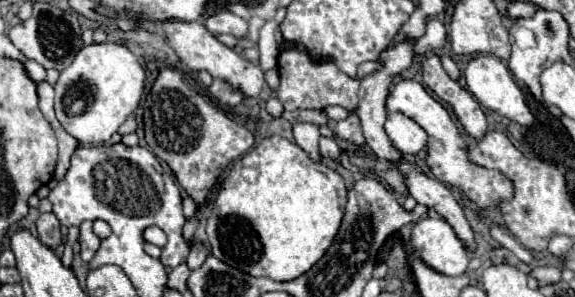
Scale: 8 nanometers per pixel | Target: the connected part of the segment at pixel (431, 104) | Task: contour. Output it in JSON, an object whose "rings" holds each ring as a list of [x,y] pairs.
{"rings":[[[399,80],[393,86],[393,90],[389,92],[385,108],[409,116],[411,120],[415,120],[427,132],[427,136],[429,136],[427,164],[429,164],[431,172],[441,182],[447,182],[447,184],[459,188],[479,208],[493,208],[493,206],[499,204],[499,200],[509,200],[511,198],[513,188],[511,188],[509,180],[503,180],[503,176],[499,176],[499,172],[491,172],[487,168],[475,168],[475,164],[471,164],[467,160],[465,142],[463,142],[457,126],[453,124],[449,112],[439,104],[437,99],[431,98],[427,94],[423,84],[419,84],[415,80]]]}

